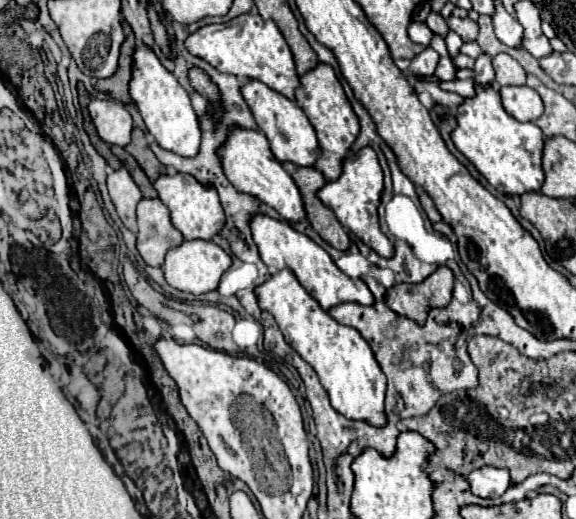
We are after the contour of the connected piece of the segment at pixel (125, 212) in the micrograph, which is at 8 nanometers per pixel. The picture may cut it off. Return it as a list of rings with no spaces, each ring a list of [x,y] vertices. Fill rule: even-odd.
[[[126,168],[114,170],[108,176],[108,192],[124,226],[136,232],[136,204],[142,200],[142,194]]]

